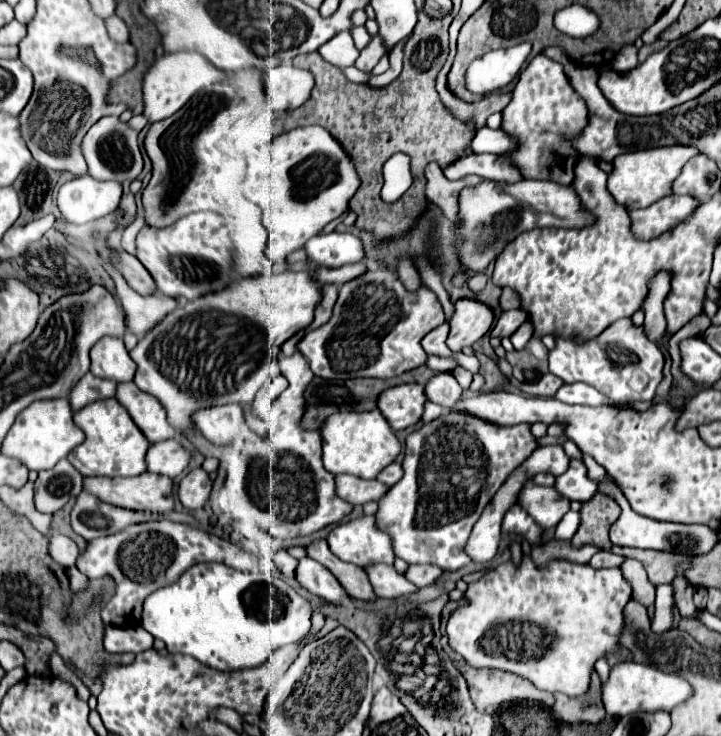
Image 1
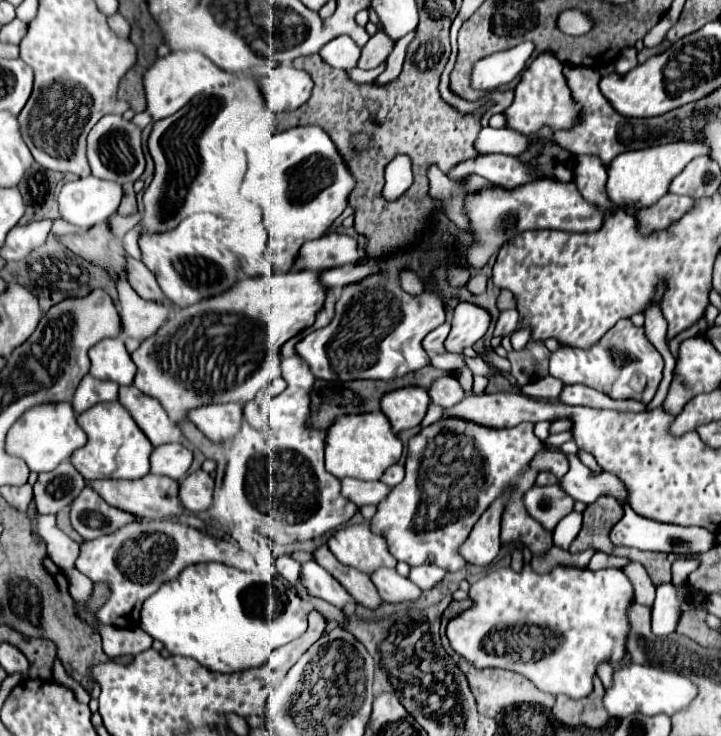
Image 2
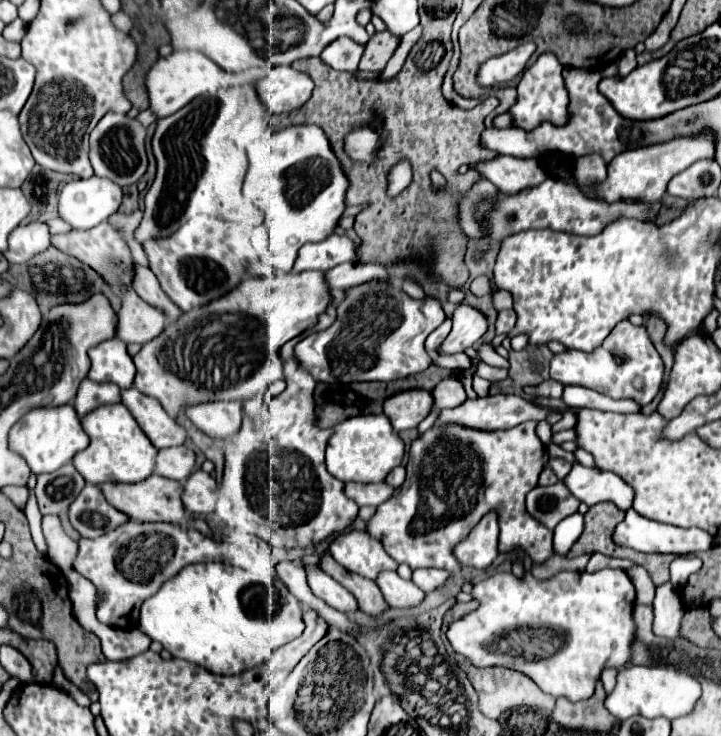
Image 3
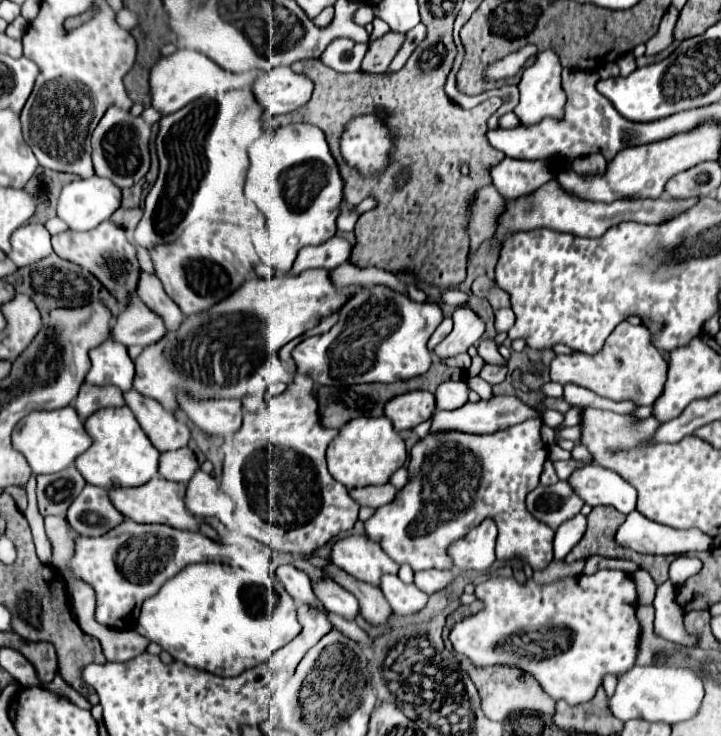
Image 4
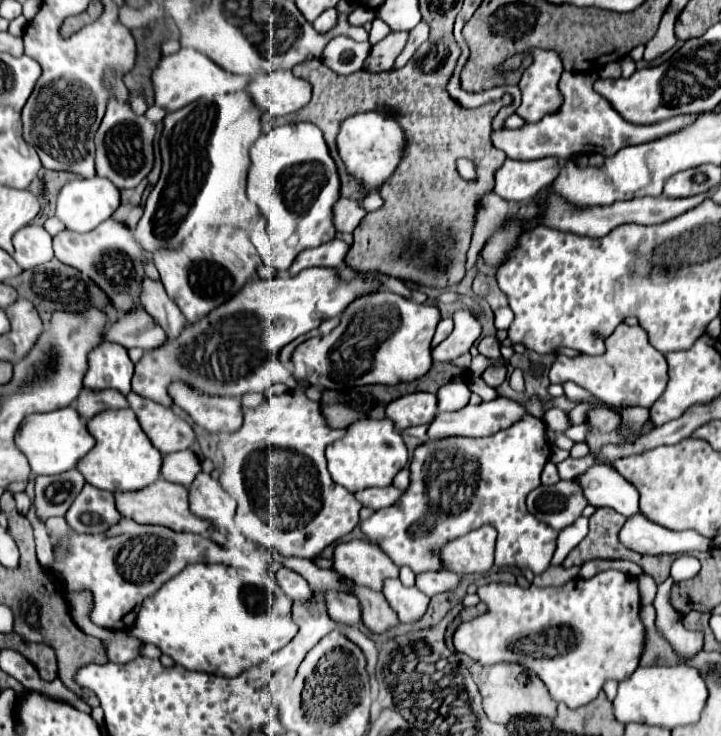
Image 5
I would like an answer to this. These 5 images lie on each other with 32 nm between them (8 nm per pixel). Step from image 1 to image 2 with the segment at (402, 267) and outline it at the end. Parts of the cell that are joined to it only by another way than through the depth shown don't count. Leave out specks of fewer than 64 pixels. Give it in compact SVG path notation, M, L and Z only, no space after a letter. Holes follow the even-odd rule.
M402 272L402 276L400 276L400 284L402 284L402 290L408 292L408 294L412 294L412 296L420 296L420 294L424 292L422 282L420 282L418 276L412 274L412 272Z

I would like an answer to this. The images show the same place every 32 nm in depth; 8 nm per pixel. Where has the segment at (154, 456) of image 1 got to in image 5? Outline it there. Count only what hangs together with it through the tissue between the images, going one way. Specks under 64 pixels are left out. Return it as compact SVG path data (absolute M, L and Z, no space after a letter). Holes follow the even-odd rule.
M182 450L182 452L174 452L174 454L164 456L162 478L168 482L182 484L188 488L200 472L202 472L200 460L196 458L196 454L192 450Z

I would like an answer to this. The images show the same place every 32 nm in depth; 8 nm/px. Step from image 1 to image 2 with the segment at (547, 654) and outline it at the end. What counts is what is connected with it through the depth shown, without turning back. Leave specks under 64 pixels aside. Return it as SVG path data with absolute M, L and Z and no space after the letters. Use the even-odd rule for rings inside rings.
M524 566L520 574L512 568L500 568L490 572L486 578L478 580L470 588L470 598L474 600L474 608L462 612L454 620L450 620L446 628L446 636L454 652L464 656L476 668L506 668L514 670L526 678L530 678L542 692L550 692L554 696L566 694L572 700L580 700L590 696L592 680L598 672L598 664L618 664L626 658L626 642L630 634L630 620L628 608L634 600L634 588L626 574L618 568L598 570L592 572L588 568L554 568L546 576L538 576L532 572L530 566ZM520 628L524 634L514 638L510 644L510 660L522 662L508 662L508 630Z

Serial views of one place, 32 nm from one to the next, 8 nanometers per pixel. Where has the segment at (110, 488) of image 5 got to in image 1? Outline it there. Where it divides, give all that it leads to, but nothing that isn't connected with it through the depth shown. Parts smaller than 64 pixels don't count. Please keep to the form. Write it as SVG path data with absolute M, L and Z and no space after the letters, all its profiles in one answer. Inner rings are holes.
M110 398L110 402L96 402L94 406L86 406L86 410L74 412L74 422L84 430L86 442L78 446L78 450L72 450L68 460L82 476L128 478L146 472L146 452L150 448L150 442L144 438L140 428L130 418L128 410L116 398Z

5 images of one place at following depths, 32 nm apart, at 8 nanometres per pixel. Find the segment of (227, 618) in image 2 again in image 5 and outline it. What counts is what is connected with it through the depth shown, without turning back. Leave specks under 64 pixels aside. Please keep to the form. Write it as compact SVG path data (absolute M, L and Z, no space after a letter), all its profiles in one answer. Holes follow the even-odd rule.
M190 564L178 576L170 578L156 594L144 600L138 622L130 630L130 636L142 644L154 644L168 654L176 664L186 670L208 672L218 676L238 676L242 670L256 666L270 658L276 650L286 646L298 632L290 622L292 600L284 596L276 578L270 574L254 576L246 570L236 570L222 564Z

